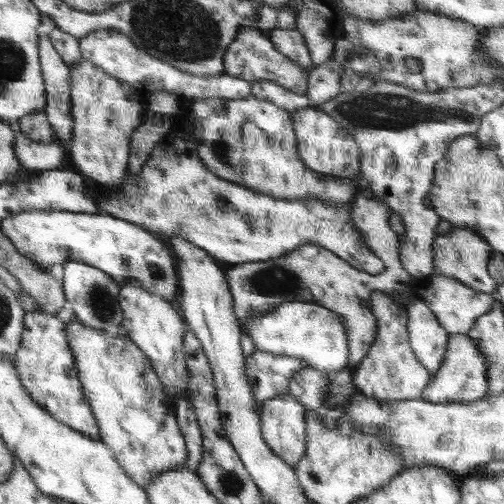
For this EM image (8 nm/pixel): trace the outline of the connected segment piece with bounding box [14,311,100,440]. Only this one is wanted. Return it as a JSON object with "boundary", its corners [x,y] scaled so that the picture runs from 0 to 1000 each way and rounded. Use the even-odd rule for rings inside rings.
{"boundary":[[[56,617],[52,641],[52,659],[46,661],[46,679],[36,698],[28,702],[28,720],[56,782],[129,845],[179,863],[183,871],[198,873],[194,839],[163,776],[147,704],[135,685],[129,641],[111,625],[79,617]]]}

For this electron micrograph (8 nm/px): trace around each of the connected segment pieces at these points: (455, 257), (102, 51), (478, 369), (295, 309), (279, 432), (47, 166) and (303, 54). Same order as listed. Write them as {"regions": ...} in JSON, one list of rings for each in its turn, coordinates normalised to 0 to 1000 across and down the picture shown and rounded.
{"regions":[[[[899,448],[883,464],[871,464],[861,474],[861,504],[857,542],[873,538],[881,546],[897,546],[948,581],[984,581],[986,563],[968,542],[968,516],[978,492],[956,470],[925,454]]],[[[194,58],[175,65],[175,71],[157,79],[161,113],[188,125],[190,131],[206,137],[206,143],[222,149],[224,155],[240,163],[254,163],[256,169],[272,167],[278,175],[288,175],[296,183],[329,181],[355,188],[361,194],[381,196],[423,196],[442,194],[468,198],[498,190],[500,171],[488,159],[437,145],[437,151],[389,151],[347,131],[337,131],[333,123],[321,123],[315,115],[306,115],[292,101],[278,97],[270,85],[254,75],[244,62],[226,58]]],[[[927,663],[891,665],[877,726],[849,758],[833,790],[863,800],[923,800],[960,792],[964,778],[968,778],[968,712],[960,708],[960,700],[952,700],[948,681]]],[[[562,599],[540,621],[512,621],[488,629],[482,661],[504,677],[508,694],[536,702],[599,710],[615,728],[649,740],[690,730],[690,663],[679,631],[623,599]]],[[[571,780],[520,800],[514,813],[528,883],[571,923],[583,927],[605,901],[605,847],[613,819]]],[[[44,262],[30,272],[30,300],[48,333],[91,339],[121,333],[127,313],[137,310],[133,294],[113,276],[97,284],[71,282]]],[[[544,58],[534,77],[556,107],[587,123],[595,133],[611,133],[619,119],[599,65],[587,58]]]]}

